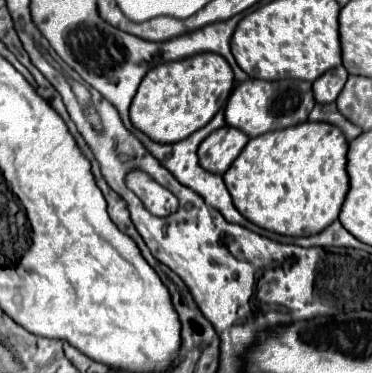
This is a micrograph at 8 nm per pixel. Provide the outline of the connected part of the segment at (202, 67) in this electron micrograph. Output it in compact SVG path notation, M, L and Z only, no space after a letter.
M196 54L192 58L166 62L152 68L130 106L134 128L160 144L174 144L206 126L226 104L234 86L234 74L220 54Z

